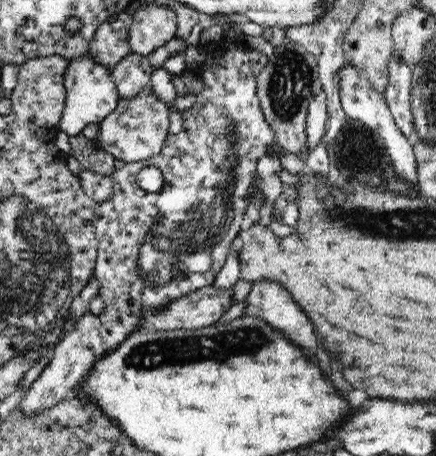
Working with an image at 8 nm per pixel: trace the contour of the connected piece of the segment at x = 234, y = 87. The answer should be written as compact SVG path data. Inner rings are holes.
M221 41L212 45L199 45L201 49L207 52L207 59L203 63L199 63L195 69L189 69L189 73L195 73L199 78L204 80L203 91L196 97L196 106L191 109L183 109L182 111L182 130L178 134L169 135L167 137L163 150L159 155L145 159L142 162L126 163L126 165L118 169L112 175L113 180L113 193L111 199L107 199L103 203L99 204L95 209L93 225L95 228L95 235L99 240L98 256L96 259L96 266L93 275L99 281L99 296L106 304L102 314L95 316L90 311L86 312L79 321L75 321L65 335L61 338L61 341L53 345L54 354L48 365L43 369L38 378L31 384L30 388L25 392L25 396L21 399L18 407L24 415L35 415L35 413L43 413L47 409L51 409L54 405L57 405L59 401L63 399L71 399L75 397L75 389L77 385L82 381L83 377L88 373L93 365L93 362L100 357L103 357L107 352L113 351L119 344L131 333L140 329L140 313L143 310L156 310L162 308L168 303L175 301L184 295L189 295L192 291L197 291L199 288L209 287L215 285L216 273L221 271L227 256L232 251L232 243L237 239L238 233L242 229L242 219L247 207L247 204L251 200L257 200L259 205L264 201L264 196L261 190L256 187L256 179L259 178L257 174L257 160L263 155L267 155L266 152L270 146L275 144L274 131L271 129L269 123L265 119L263 112L261 111L260 101L258 98L256 84L258 83L258 77L267 66L268 56L263 53L247 48L243 43L236 41ZM143 167L157 167L163 174L163 185L159 191L155 193L149 193L145 190L141 190L137 185L136 175L143 169Z

